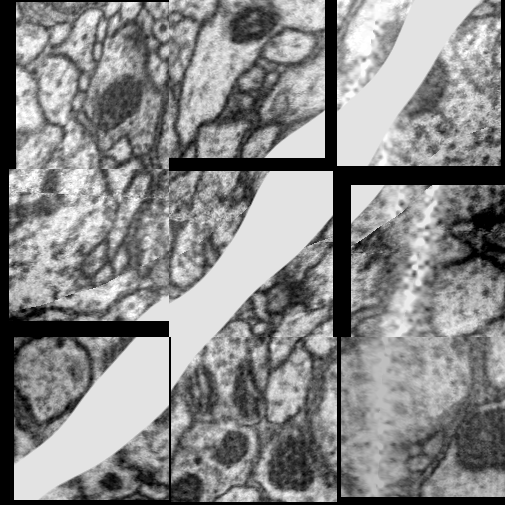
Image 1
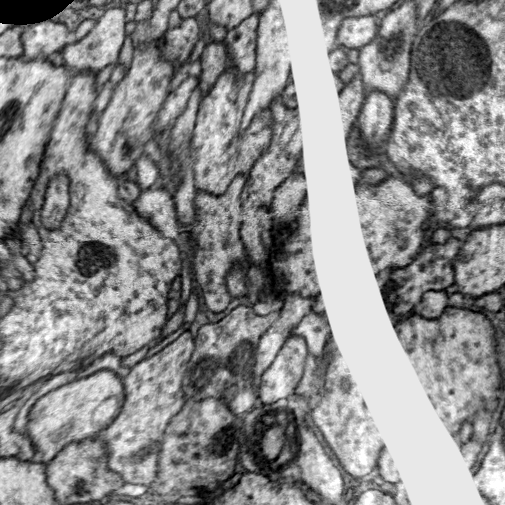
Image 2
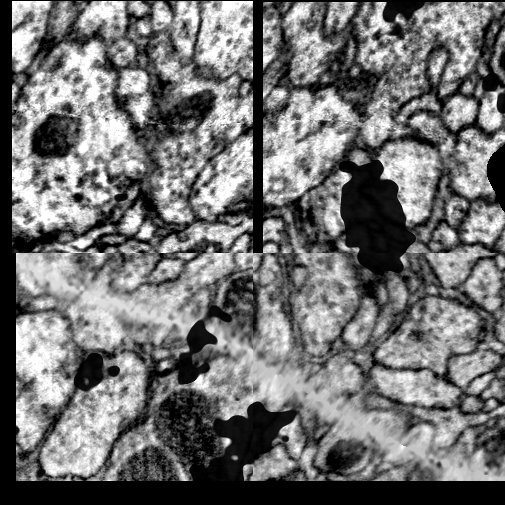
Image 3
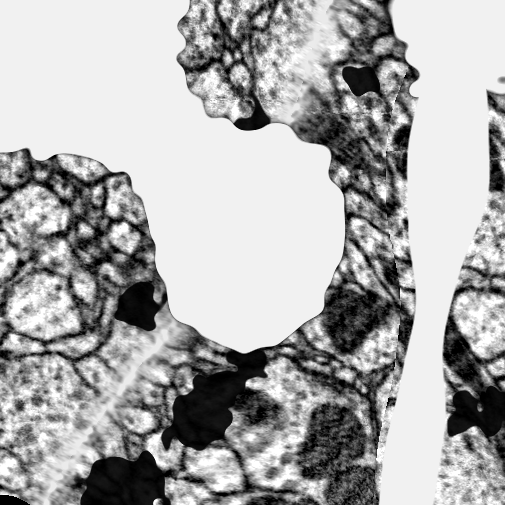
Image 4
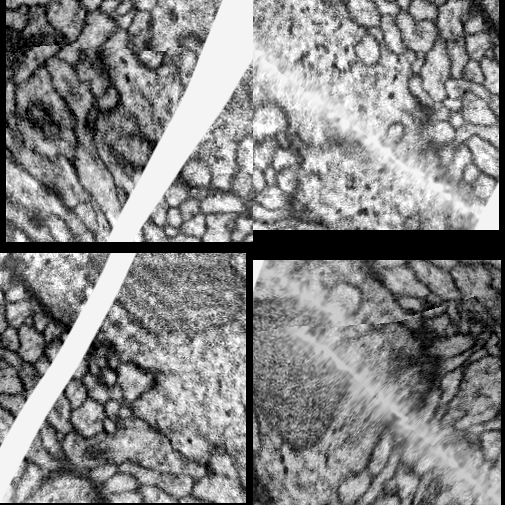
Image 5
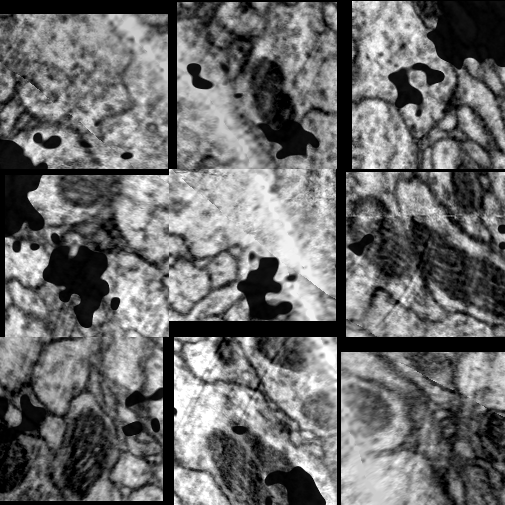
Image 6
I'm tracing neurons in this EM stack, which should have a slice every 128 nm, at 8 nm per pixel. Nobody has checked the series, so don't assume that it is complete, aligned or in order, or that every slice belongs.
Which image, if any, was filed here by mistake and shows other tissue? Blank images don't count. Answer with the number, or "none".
5

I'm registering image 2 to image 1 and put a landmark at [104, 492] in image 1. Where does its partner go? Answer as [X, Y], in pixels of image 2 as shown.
[76, 501]

